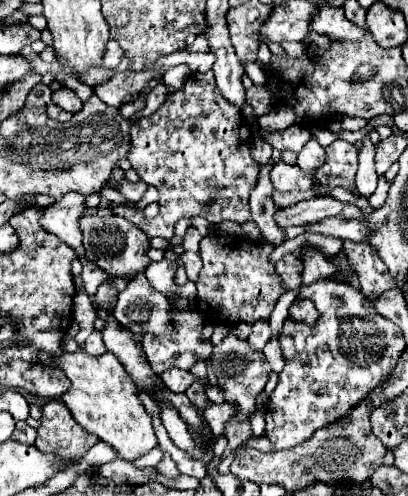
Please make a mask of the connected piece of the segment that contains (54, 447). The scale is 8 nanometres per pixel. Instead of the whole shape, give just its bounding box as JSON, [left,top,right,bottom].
[36,400,98,460]

